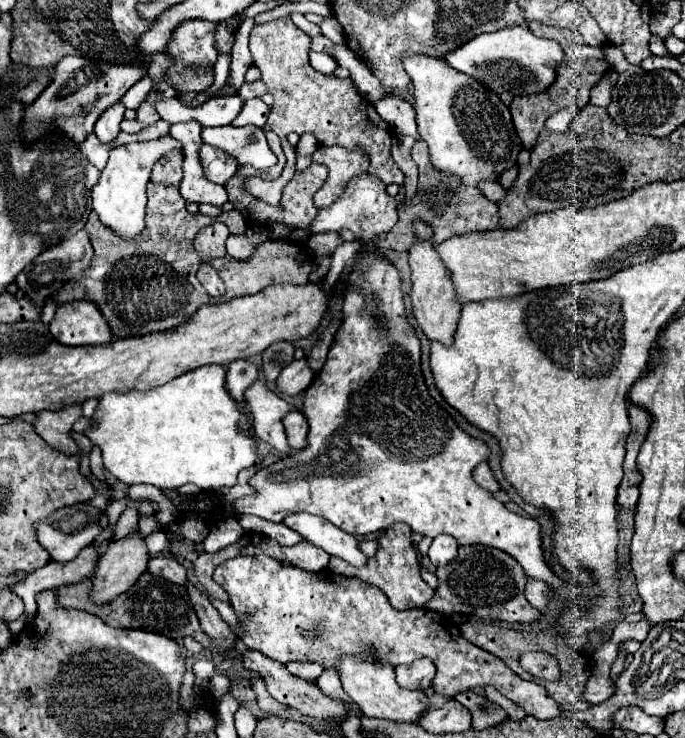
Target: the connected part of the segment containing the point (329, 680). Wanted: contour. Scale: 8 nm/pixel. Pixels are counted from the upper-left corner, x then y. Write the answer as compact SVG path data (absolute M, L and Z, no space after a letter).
M324 669L324 673L316 679L316 685L326 693L326 695L330 695L332 699L338 699L338 701L342 701L346 707L348 707L348 711L356 711L358 707L346 697L346 693L342 691L342 683L340 683L340 677L338 677L338 673L334 671L334 669Z

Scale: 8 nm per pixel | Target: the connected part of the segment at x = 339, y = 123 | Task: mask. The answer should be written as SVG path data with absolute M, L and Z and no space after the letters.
M282 17L264 25L254 25L250 33L250 53L252 63L260 69L260 79L266 83L268 93L274 97L274 105L270 107L270 117L264 125L264 131L274 131L281 140L286 156L286 167L276 181L250 179L248 189L264 199L270 205L280 205L284 185L294 177L296 172L296 151L288 143L290 133L312 133L320 145L344 145L344 147L366 147L370 153L370 173L382 179L384 185L404 183L404 173L394 165L390 157L392 133L390 125L376 113L374 105L368 103L352 79L338 79L334 75L318 73L308 63L310 51L310 35L298 29L290 17Z

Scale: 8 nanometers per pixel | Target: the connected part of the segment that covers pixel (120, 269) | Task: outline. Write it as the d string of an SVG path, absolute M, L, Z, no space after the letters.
M148 183L146 223L146 231L138 239L124 241L92 213L84 227L94 247L90 269L70 279L70 283L48 295L48 299L56 305L64 305L66 301L92 301L108 321L114 337L120 339L174 329L188 321L200 305L212 303L214 299L204 293L202 283L196 279L200 259L192 239L202 227L214 223L214 219L200 213L190 215L176 187Z

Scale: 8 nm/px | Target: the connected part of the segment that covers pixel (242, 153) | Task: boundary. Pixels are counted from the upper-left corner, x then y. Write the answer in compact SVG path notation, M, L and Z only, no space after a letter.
M204 127L204 143L222 149L226 155L238 161L238 165L250 165L254 169L268 169L276 163L276 155L266 143L266 135L260 127Z

